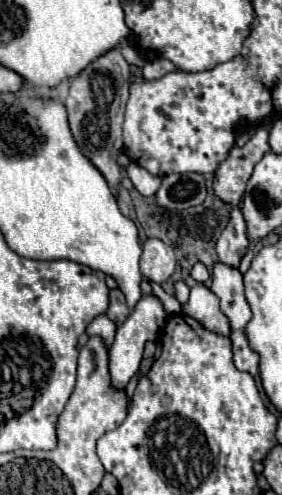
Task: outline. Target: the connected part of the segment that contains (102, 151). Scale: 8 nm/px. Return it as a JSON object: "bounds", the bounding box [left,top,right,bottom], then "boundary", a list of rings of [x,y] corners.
{"bounds":[66,50,130,190],"boundary":[[[110,50],[102,58],[94,60],[78,78],[70,82],[70,96],[66,98],[68,122],[72,136],[80,152],[100,170],[112,190],[122,184],[122,170],[118,166],[118,154],[122,150],[122,122],[128,100],[130,64],[118,50]]]}

